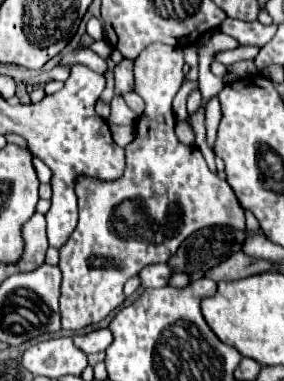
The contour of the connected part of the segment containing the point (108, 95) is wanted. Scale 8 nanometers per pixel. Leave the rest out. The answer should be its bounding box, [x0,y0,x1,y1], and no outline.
[100,69,114,103]

